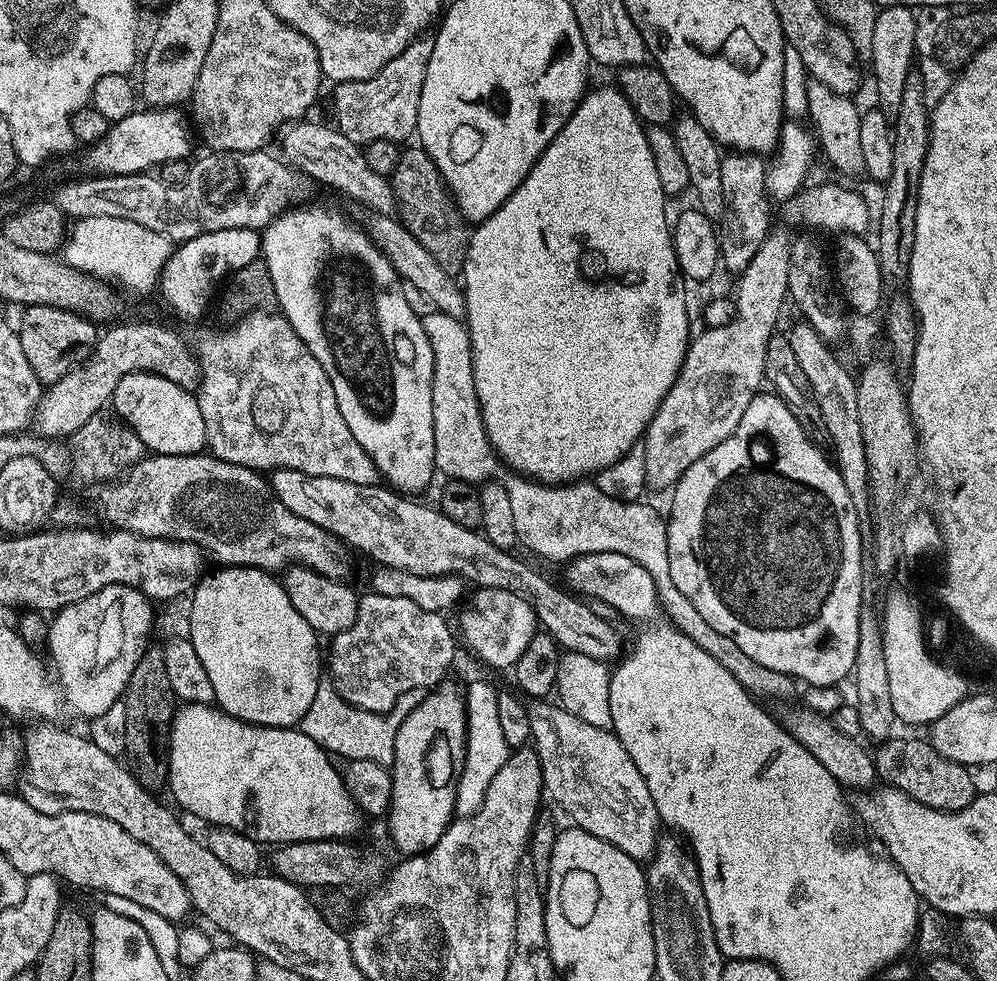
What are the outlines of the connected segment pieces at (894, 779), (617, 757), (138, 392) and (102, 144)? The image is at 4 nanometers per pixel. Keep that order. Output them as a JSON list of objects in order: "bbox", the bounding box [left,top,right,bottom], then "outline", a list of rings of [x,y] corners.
[{"bbox":[874,738,976,812],"outline":[[[889,738],[883,741],[877,747],[880,749],[875,749],[874,752],[876,775],[885,785],[922,802],[922,806],[930,806],[943,812],[957,812],[976,800],[976,780],[968,773],[971,771],[965,765],[950,762],[950,758],[942,758],[942,754],[938,754],[938,750],[934,750],[927,739],[896,739]]]},{"bbox":[526,697,660,862],"outline":[[[529,697],[526,702],[527,714],[533,722],[531,726],[532,744],[539,755],[543,768],[545,793],[566,812],[575,827],[586,830],[596,838],[602,838],[617,846],[630,858],[641,862],[649,861],[655,855],[660,841],[660,816],[657,807],[647,789],[646,780],[635,766],[630,754],[626,754],[625,747],[615,733],[609,729],[590,725],[582,718],[578,718],[575,711],[568,711],[554,704],[553,701],[541,697]]]},{"bbox":[110,372,208,456],"outline":[[[131,372],[118,382],[110,401],[115,415],[142,438],[145,449],[158,456],[195,456],[205,451],[208,435],[200,401],[182,386],[153,372]]]},{"bbox":[84,107,193,176],"outline":[[[179,107],[148,108],[137,110],[126,118],[109,123],[106,135],[85,151],[88,153],[84,156],[84,164],[89,168],[89,173],[97,176],[151,173],[166,162],[188,160],[193,155],[193,133],[190,131],[189,117],[185,113],[183,116],[180,111]]]}]

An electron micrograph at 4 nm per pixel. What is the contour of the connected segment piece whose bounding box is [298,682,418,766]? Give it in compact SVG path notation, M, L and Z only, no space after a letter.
M324 682L321 683L310 710L304 715L298 727L310 738L314 738L314 742L318 742L318 746L322 746L325 752L336 758L341 756L341 761L365 760L388 766L394 758L394 742L400 723L408 717L409 712L416 707L417 703L417 693L408 692L399 700L395 709L387 715L364 712L360 708L355 708L353 704L347 704L331 683Z

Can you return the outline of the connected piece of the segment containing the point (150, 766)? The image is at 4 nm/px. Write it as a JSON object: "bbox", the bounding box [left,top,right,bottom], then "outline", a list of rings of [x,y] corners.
{"bbox":[122,646,178,790],"outline":[[[149,646],[144,656],[134,666],[130,682],[124,691],[122,702],[126,706],[126,746],[123,759],[136,782],[149,790],[163,789],[168,783],[168,736],[172,732],[172,720],[176,716],[178,699],[171,689],[166,674],[163,647]]]}

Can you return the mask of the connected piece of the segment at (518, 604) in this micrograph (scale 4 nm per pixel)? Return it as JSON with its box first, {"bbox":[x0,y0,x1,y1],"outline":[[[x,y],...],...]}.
{"bbox":[458,588,538,669],"outline":[[[476,588],[467,601],[468,609],[460,616],[458,636],[464,644],[484,664],[492,668],[511,669],[522,658],[526,646],[538,635],[538,621],[530,602],[510,594],[510,590]]]}

